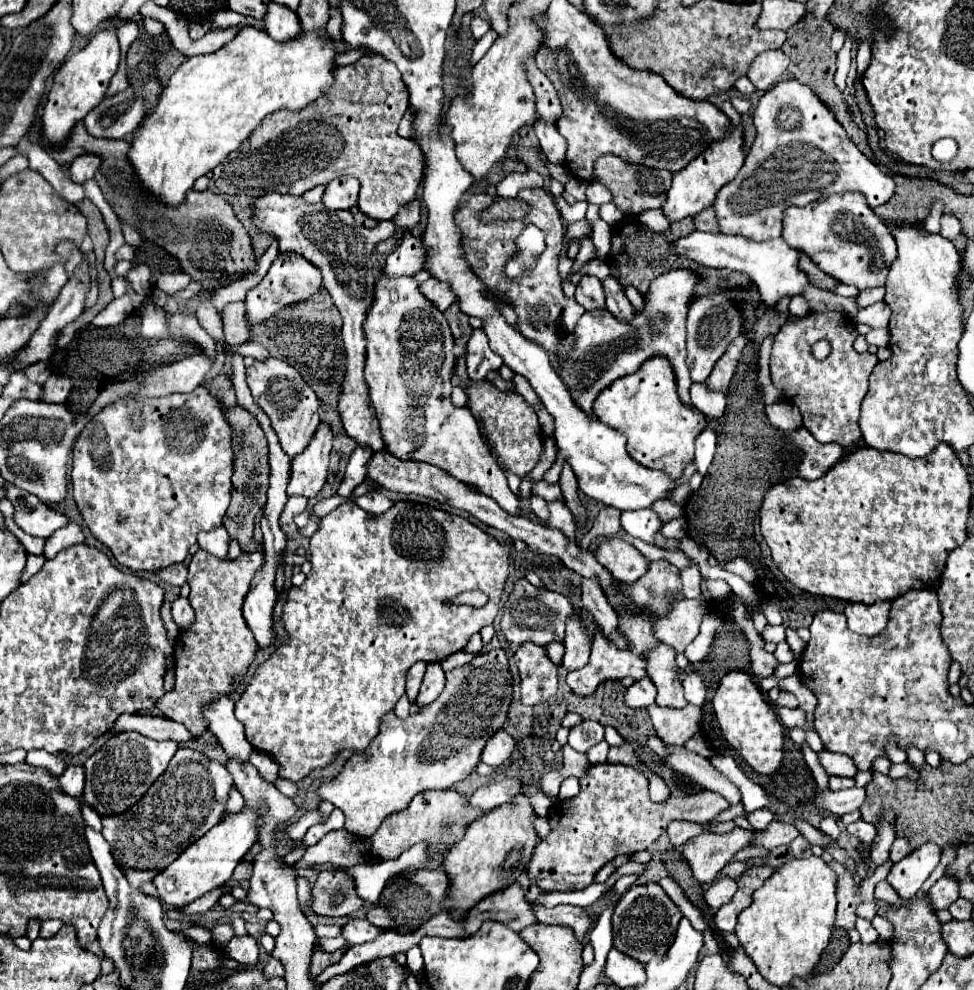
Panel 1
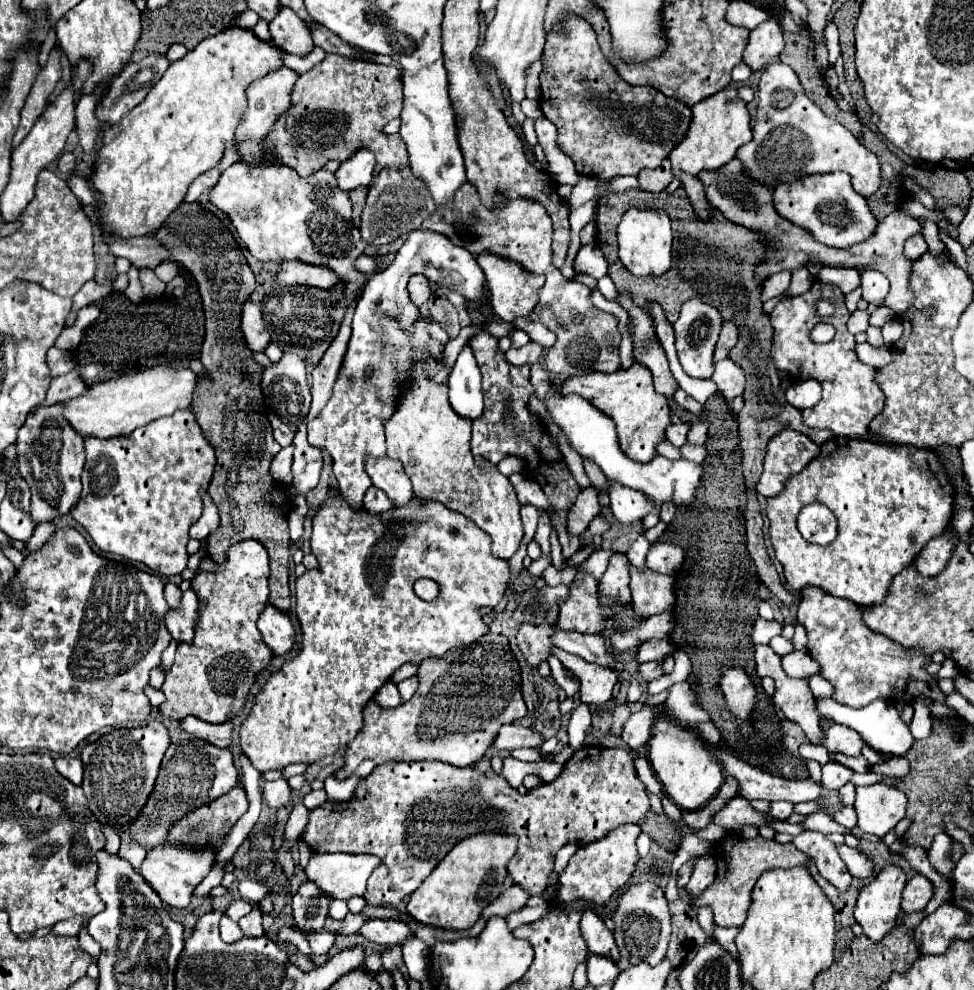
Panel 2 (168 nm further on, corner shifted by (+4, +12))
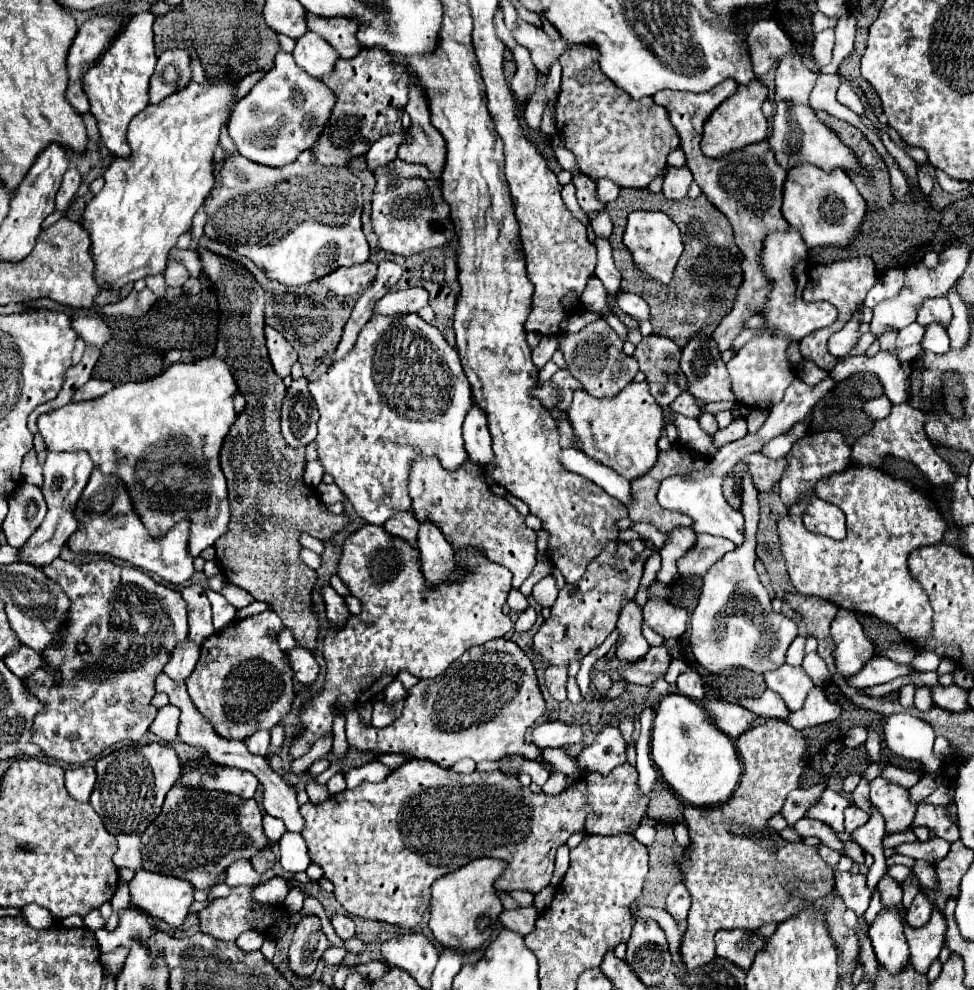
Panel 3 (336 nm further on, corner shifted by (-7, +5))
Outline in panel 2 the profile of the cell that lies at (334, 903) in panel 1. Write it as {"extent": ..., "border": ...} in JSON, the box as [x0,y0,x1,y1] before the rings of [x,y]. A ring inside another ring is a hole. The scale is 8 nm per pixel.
{"extent":[292,881,330,937],"border":[[[308,881],[298,889],[298,893],[292,897],[292,917],[294,925],[304,937],[318,933],[324,927],[328,905],[330,901],[326,901],[326,897],[322,897],[322,893],[318,893],[318,889],[314,889],[314,885]]]}

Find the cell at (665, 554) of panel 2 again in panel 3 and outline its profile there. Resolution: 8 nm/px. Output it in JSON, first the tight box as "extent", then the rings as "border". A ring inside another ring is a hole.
{"extent":[677,534,733,576],"border":[[[699,534],[695,546],[689,548],[689,552],[685,552],[685,556],[677,560],[679,574],[681,576],[691,576],[691,574],[703,576],[729,550],[733,550],[731,540],[725,540],[721,536],[711,536],[711,534]]]}

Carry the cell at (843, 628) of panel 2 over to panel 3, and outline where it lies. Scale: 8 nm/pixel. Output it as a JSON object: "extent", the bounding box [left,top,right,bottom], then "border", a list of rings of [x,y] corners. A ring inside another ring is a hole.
{"extent":[831,610,877,676],"border":[[[839,610],[831,622],[831,638],[835,642],[833,660],[835,670],[841,676],[859,674],[865,664],[877,656],[875,644],[865,636],[857,614],[851,610]]]}

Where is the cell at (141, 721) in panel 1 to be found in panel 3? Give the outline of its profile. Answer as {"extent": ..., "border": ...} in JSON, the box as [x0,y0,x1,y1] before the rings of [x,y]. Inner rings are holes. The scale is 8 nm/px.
{"extent":[243,730,271,756],"border":[[[259,730],[253,736],[247,736],[243,742],[249,748],[249,752],[255,752],[255,754],[265,756],[267,754],[267,748],[269,748],[269,738],[271,736],[269,736],[267,730]]]}

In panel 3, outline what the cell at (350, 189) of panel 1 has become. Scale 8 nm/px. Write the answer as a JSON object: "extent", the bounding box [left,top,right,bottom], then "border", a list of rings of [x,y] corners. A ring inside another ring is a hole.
{"extent":[365,110,411,172],"border":[[[402,110],[401,115],[402,130],[399,134],[391,134],[391,136],[383,136],[381,140],[377,140],[369,152],[365,154],[365,160],[367,160],[367,168],[369,172],[375,172],[379,166],[387,166],[393,158],[397,158],[397,146],[403,142],[405,138],[405,130],[409,128],[411,120],[409,120],[409,114],[406,110]]]}

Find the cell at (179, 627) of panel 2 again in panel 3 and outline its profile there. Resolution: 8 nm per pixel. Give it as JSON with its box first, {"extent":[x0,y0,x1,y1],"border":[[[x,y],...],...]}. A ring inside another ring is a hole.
{"extent":[169,640,199,680],"border":[[[185,640],[185,644],[177,644],[177,648],[173,650],[173,656],[169,658],[169,678],[173,680],[185,680],[195,664],[199,660],[199,646],[191,640]]]}

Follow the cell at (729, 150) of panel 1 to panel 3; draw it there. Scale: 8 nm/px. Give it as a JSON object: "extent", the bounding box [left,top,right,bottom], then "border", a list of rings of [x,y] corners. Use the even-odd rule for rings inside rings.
{"extent":[701,80,767,158],"border":[[[753,80],[745,86],[741,86],[729,100],[725,100],[721,106],[715,108],[715,112],[707,118],[703,126],[703,140],[701,140],[701,150],[707,158],[723,158],[729,152],[735,152],[743,146],[757,144],[765,140],[767,136],[767,120],[761,112],[761,104],[767,98],[767,88],[759,82]]]}

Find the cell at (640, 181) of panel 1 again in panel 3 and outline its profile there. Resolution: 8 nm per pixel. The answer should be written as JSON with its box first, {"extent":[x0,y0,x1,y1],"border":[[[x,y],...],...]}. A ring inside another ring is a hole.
{"extent":[663,168,693,200],"border":[[[669,168],[663,178],[663,194],[669,200],[681,200],[687,196],[687,188],[693,182],[689,168]]]}

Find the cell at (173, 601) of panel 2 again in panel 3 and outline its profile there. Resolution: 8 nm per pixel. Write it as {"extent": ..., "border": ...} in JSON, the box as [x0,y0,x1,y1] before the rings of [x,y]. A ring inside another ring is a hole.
{"extent":[181,586,215,644],"border":[[[187,586],[181,590],[181,596],[187,604],[189,638],[195,644],[201,644],[205,638],[209,638],[215,632],[211,624],[211,604],[205,596],[203,586]]]}

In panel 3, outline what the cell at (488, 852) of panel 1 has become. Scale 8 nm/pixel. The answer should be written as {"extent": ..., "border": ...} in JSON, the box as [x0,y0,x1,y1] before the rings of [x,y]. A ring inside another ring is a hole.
{"extent":[429,858,505,950],"border":[[[477,858],[465,864],[461,870],[455,870],[453,874],[433,882],[431,906],[429,906],[431,912],[429,928],[433,930],[433,936],[443,946],[473,950],[491,938],[497,916],[503,912],[503,904],[493,884],[503,870],[505,870],[505,860]]]}

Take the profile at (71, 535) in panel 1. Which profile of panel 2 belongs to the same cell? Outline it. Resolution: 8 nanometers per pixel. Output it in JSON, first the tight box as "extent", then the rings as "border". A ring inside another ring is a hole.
{"extent":[24,525,56,555],"border":[[[40,525],[40,527],[36,527],[36,529],[34,529],[34,533],[32,533],[32,537],[26,541],[24,555],[30,555],[30,553],[38,551],[54,531],[56,531],[56,527],[54,527],[54,525]]]}

